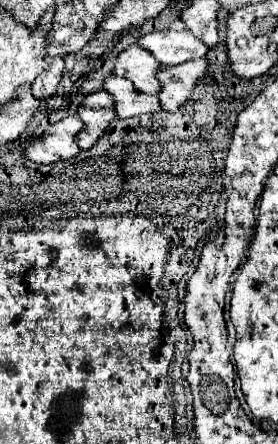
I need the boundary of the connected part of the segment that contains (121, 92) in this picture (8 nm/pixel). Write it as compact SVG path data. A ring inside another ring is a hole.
M110 76L104 80L104 90L114 94L116 100L116 114L120 118L132 118L140 114L156 114L164 108L158 102L158 96L154 94L140 94L132 82L120 76Z

